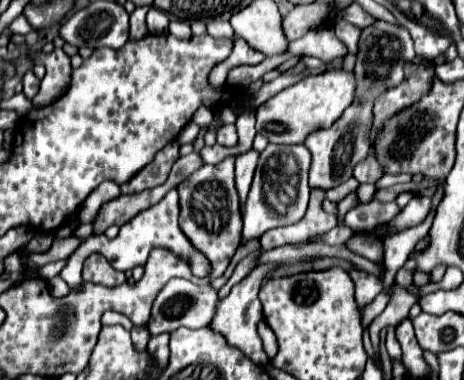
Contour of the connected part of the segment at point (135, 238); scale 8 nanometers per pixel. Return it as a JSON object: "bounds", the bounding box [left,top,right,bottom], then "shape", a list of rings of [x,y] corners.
{"bounds":[59,187,211,287],"shape":[[[177,187],[171,189],[163,201],[159,201],[157,205],[153,205],[151,209],[143,211],[143,213],[137,213],[127,225],[123,225],[119,229],[119,235],[115,239],[107,239],[105,235],[99,235],[99,237],[87,237],[65,261],[65,267],[63,271],[59,273],[61,279],[67,281],[69,287],[79,287],[82,283],[81,267],[83,267],[83,261],[91,255],[91,253],[101,253],[105,255],[105,259],[119,271],[129,271],[133,269],[135,265],[143,265],[149,257],[149,253],[153,249],[167,249],[171,251],[173,255],[177,255],[179,259],[185,259],[189,265],[191,265],[191,271],[197,275],[197,277],[207,277],[207,273],[211,273],[211,263],[207,261],[207,257],[203,257],[203,253],[199,253],[195,249],[195,245],[191,245],[191,241],[187,241],[185,233],[179,229],[179,195],[177,195]]]}

